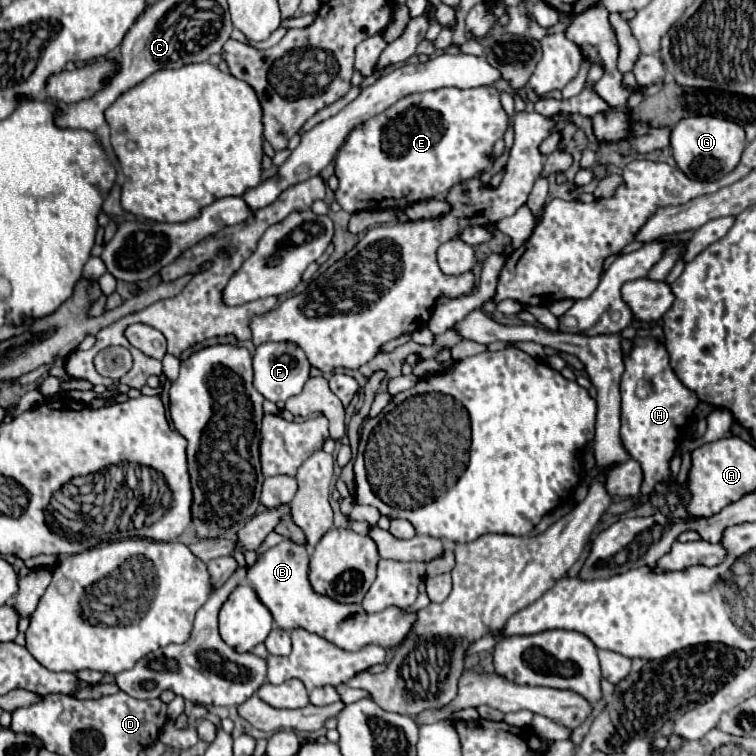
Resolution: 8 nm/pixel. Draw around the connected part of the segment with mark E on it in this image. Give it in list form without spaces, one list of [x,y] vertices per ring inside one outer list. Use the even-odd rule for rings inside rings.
[[[478,86],[468,90],[440,88],[408,94],[348,134],[334,160],[336,176],[340,180],[336,202],[346,212],[360,212],[406,208],[414,202],[444,194],[452,186],[478,176],[492,164],[492,146],[504,136],[506,128],[508,116],[500,106],[500,92],[494,86]]]

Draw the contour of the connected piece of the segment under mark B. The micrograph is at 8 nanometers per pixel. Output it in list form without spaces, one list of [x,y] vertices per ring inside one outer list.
[[[284,540],[270,550],[258,554],[256,562],[246,572],[246,582],[256,592],[258,600],[270,610],[274,622],[282,630],[304,628],[314,632],[334,646],[356,652],[366,644],[378,644],[382,648],[398,648],[416,622],[416,612],[406,612],[402,608],[390,606],[382,612],[368,614],[362,604],[342,604],[334,602],[330,596],[314,592],[308,578],[308,552],[306,544],[296,544],[292,540]]]

